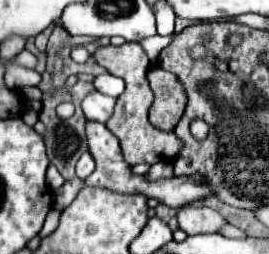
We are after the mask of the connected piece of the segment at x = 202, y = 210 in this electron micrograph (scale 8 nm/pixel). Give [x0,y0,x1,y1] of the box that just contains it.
[178,204,226,236]

